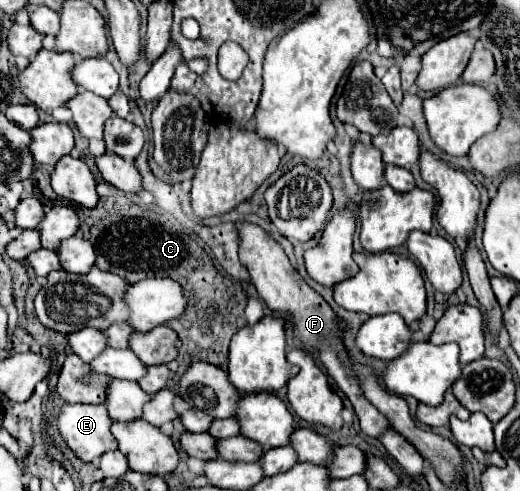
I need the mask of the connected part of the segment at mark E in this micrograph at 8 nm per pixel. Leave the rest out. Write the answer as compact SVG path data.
M64 403L56 423L64 443L84 463L90 463L102 453L116 449L116 439L110 433L112 419L104 411L104 405Z

